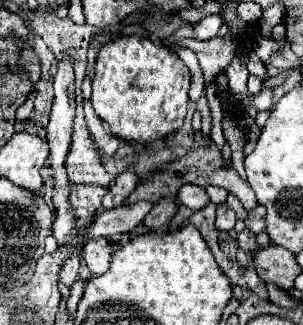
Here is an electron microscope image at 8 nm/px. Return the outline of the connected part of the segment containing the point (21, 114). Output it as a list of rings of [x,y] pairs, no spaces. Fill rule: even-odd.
[[[32,90],[32,92],[28,94],[26,102],[18,108],[16,120],[26,120],[26,118],[30,118],[30,114],[32,114],[32,110],[34,110],[34,98],[36,98],[36,90]]]

